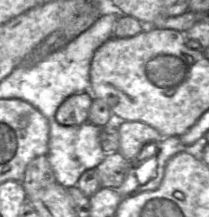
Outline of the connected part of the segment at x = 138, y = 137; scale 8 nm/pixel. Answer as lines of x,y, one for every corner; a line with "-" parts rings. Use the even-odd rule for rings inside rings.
116,119
119,132
119,150
125,159
137,160
140,152
153,142
162,140
164,136
146,123

